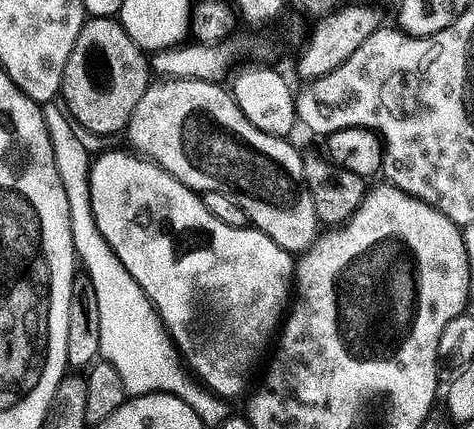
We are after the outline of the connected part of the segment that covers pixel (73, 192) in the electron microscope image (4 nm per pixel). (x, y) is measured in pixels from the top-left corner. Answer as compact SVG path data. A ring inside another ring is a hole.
M60 102L46 103L43 110L59 177L63 181L63 189L67 193L71 209L73 244L84 272L91 277L95 285L99 301L100 358L115 365L119 377L123 377L126 396L174 395L187 405L197 403L197 407L205 407L205 399L197 395L197 388L201 384L195 381L194 376L187 370L181 353L177 350L177 344L169 336L169 330L157 315L152 301L147 297L147 293L143 293L139 281L135 281L131 273L123 269L119 257L99 231L91 203L89 184L91 154L89 155L84 141L81 140L82 132L75 126L69 112Z

